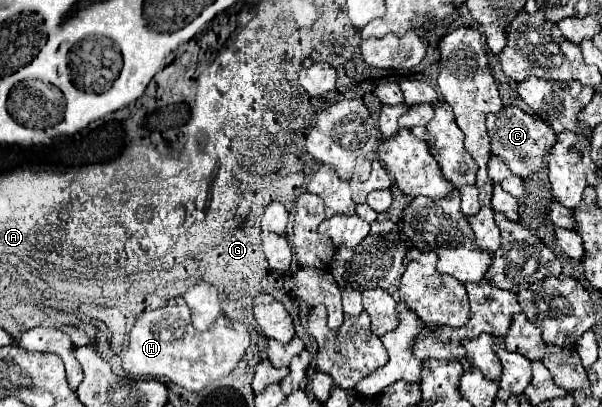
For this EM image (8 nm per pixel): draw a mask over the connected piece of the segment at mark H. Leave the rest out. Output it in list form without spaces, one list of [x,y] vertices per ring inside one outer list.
[[[175,299],[161,309],[143,313],[135,321],[129,333],[129,347],[123,355],[123,369],[139,379],[159,377],[161,381],[173,381],[189,391],[201,391],[207,385],[227,377],[243,359],[249,345],[251,337],[247,327],[229,317],[219,317],[207,333],[193,331],[187,303],[183,299]]]

